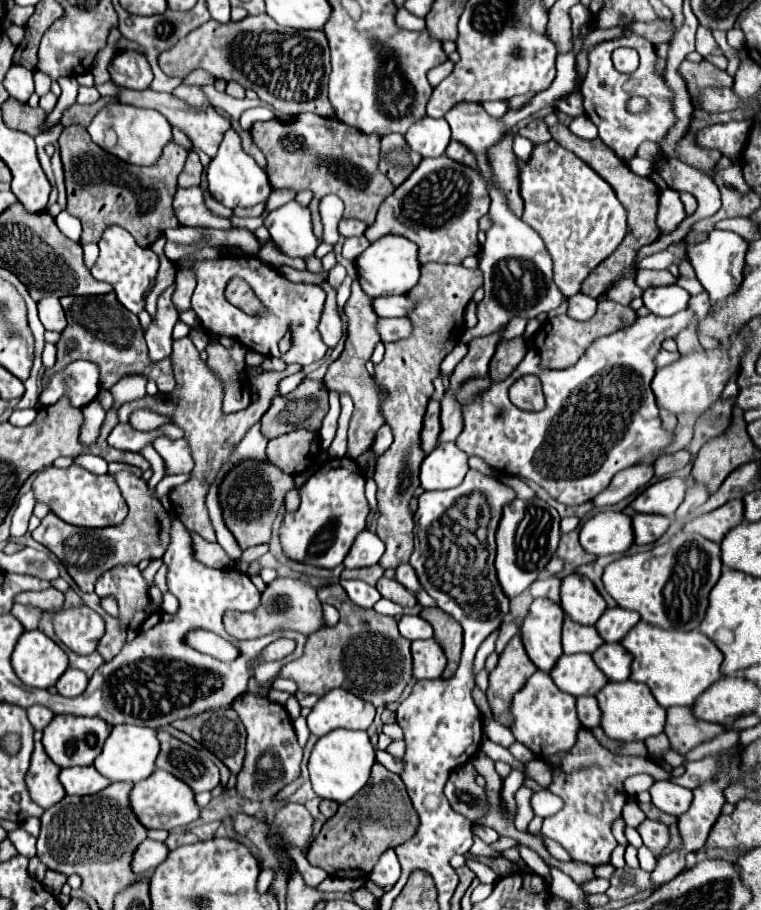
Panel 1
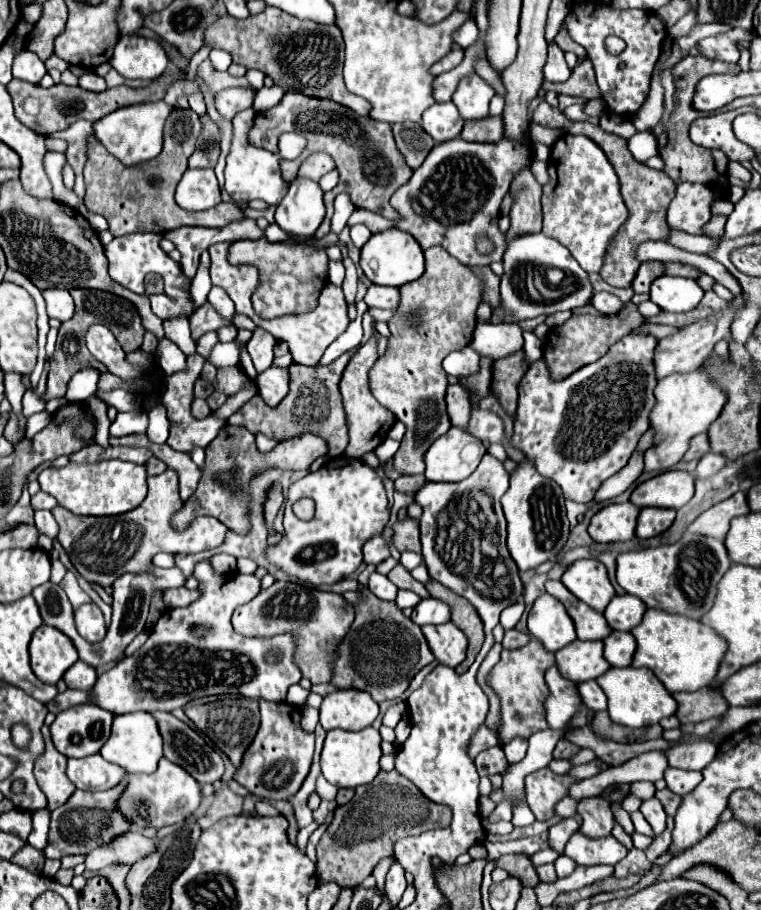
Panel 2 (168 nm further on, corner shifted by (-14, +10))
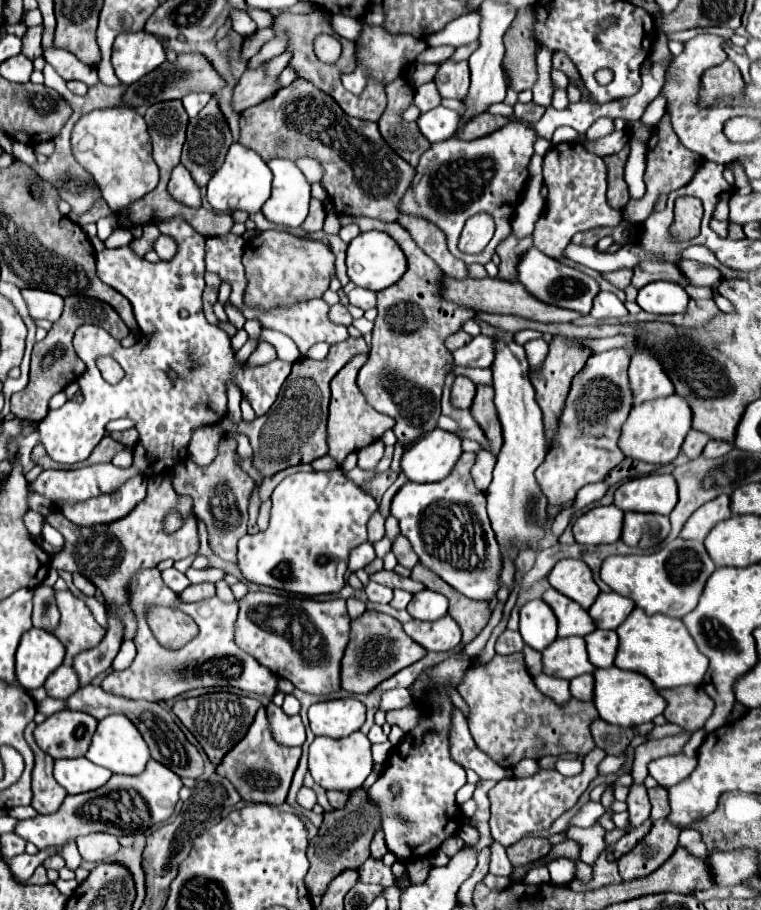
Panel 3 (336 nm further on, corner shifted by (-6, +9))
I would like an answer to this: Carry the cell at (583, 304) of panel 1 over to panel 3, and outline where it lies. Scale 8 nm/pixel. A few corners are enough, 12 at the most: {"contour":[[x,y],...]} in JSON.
{"contour":[[600,292],[590,314],[594,318],[628,316],[616,294]]}

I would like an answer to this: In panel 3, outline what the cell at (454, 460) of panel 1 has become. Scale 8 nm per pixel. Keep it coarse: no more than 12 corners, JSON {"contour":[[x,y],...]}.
{"contour":[[436,428],[406,448],[410,482],[452,474],[462,440]]}

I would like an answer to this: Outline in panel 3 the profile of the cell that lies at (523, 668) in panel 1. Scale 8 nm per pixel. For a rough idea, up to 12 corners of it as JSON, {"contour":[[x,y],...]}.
{"contour":[[522,652],[458,686],[480,750],[500,766],[586,756],[592,702],[558,706]]}

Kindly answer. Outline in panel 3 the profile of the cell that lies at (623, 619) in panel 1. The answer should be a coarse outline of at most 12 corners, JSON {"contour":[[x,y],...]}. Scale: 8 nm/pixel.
{"contour":[[600,592],[590,606],[596,628],[616,630],[634,602]]}

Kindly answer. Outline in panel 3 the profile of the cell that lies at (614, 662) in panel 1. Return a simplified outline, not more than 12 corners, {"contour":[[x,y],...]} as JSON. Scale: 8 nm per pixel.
{"contour":[[612,630],[586,636],[590,662],[596,668],[614,666],[618,636]]}

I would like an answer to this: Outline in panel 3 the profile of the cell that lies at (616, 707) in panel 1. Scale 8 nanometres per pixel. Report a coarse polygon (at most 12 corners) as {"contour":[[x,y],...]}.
{"contour":[[594,672],[602,720],[640,726],[666,700],[638,672]]}

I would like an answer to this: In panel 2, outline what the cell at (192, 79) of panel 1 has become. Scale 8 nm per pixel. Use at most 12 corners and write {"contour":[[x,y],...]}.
{"contour":[[212,49],[210,61],[216,71],[226,71],[232,55]]}

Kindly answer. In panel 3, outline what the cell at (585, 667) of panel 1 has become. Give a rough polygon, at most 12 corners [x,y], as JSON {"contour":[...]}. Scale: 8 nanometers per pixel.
{"contour":[[580,636],[556,638],[542,652],[544,674],[572,680],[596,670]]}

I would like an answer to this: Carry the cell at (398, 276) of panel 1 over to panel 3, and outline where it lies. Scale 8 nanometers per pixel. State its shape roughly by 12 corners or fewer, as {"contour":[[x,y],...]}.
{"contour":[[362,232],[348,244],[356,286],[374,292],[408,270],[386,232]]}

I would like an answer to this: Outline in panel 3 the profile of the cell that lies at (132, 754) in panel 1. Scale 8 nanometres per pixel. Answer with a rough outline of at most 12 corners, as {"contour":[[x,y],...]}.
{"contour":[[122,714],[98,722],[86,758],[140,774],[150,750]]}

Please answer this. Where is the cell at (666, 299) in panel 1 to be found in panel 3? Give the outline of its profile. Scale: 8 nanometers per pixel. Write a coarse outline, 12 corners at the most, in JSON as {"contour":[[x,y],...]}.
{"contour":[[652,282],[638,306],[652,314],[680,314],[690,296],[678,282]]}

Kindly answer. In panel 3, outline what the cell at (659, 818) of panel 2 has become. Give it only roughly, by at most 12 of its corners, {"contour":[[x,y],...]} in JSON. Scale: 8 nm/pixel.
{"contour":[[630,786],[626,804],[630,824],[638,828],[650,818],[644,786]]}

